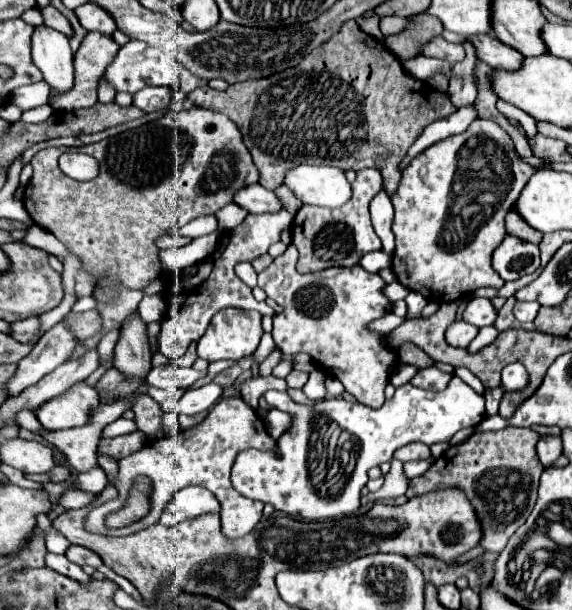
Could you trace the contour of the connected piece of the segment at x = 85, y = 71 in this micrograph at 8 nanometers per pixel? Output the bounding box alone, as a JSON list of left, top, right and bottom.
[50,33,118,111]

